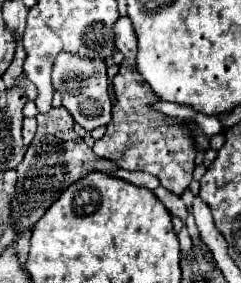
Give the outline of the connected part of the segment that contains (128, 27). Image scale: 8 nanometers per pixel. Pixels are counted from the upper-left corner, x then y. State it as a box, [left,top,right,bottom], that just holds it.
[92,18,196,194]

